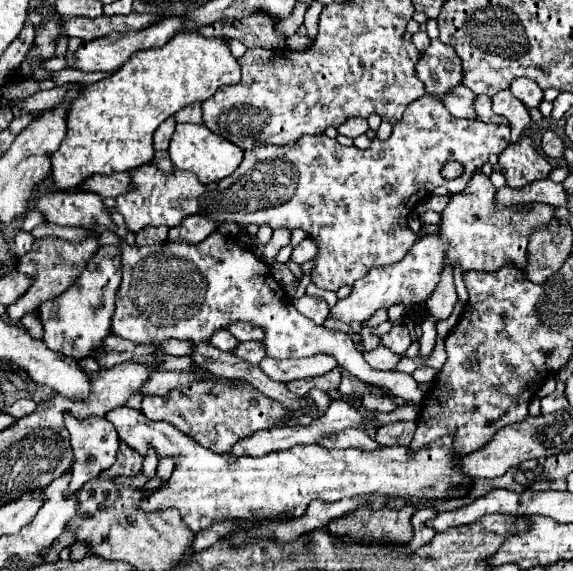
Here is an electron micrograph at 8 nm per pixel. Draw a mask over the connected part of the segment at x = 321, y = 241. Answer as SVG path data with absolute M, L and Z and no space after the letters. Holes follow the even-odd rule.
M424 95L412 101L400 123L394 125L394 131L388 141L372 139L370 149L344 147L336 139L326 135L306 135L290 145L258 145L244 153L242 165L226 179L202 185L194 173L174 169L172 173L162 173L154 163L146 163L140 169L132 169L132 189L124 195L116 197L116 211L122 213L126 229L130 233L138 233L148 225L168 225L174 227L188 215L204 215L218 223L234 221L238 225L270 225L272 229L304 229L310 239L318 243L318 255L314 257L316 269L312 271L312 283L322 289L338 291L342 285L354 285L360 277L364 277L374 267L394 265L402 261L408 249L416 243L418 235L408 227L408 217L420 201L430 197L430 193L444 185L450 193L460 193L466 189L472 173L480 171L480 167L488 161L490 153L502 153L510 145L510 127L482 123L472 119L456 119L444 109L444 103L434 95ZM448 161L464 163L464 175L446 181L440 175L440 169ZM386 185L392 189L388 191Z

